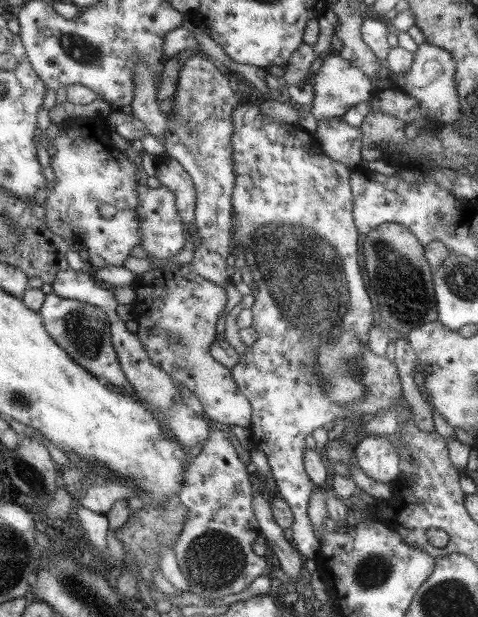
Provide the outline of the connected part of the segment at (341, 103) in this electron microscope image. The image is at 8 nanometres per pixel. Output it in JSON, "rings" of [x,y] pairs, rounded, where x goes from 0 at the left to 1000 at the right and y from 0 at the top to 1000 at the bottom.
{"rings":[[[695,84],[678,91],[678,100],[669,113],[653,123],[653,131],[657,131],[657,162],[651,172],[653,185],[663,196],[718,188],[736,172],[774,162],[782,147],[776,128],[757,113],[736,107],[711,88]]]}

